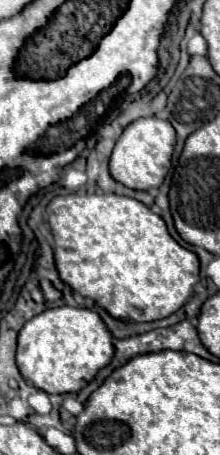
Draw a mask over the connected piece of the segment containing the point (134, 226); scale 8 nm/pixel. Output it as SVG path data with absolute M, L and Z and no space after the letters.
M71 193L71 195L59 195L55 199L49 201L47 205L47 221L51 225L51 233L53 233L53 253L55 253L55 267L59 271L59 277L65 285L69 285L73 291L81 293L83 297L93 299L99 307L103 307L111 317L121 319L121 321L131 321L131 323L139 323L139 321L157 321L163 319L171 313L175 313L177 309L181 309L185 305L185 301L191 297L193 293L193 285L199 281L199 259L193 251L183 249L169 233L167 227L163 223L163 219L155 213L151 213L143 203L139 203L137 199L131 197L121 197L121 195L113 195L113 193L103 193L103 195L95 195L95 193Z

